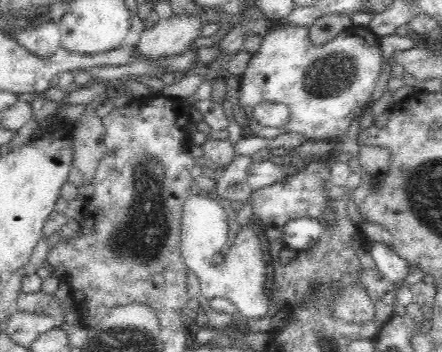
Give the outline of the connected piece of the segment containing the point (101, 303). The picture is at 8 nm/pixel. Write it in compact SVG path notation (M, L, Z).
M163 95L156 96L148 104L128 103L112 109L102 119L105 149L98 160L91 184L94 193L85 200L89 218L78 222L76 235L60 240L49 247L45 256L52 268L61 268L70 278L71 294L78 310L78 319L88 328L95 327L110 313L110 310L126 304L148 306L159 319L161 330L178 332L184 325L184 311L190 300L198 298L198 277L185 265L181 257L181 216L188 196L213 195L203 191L190 177L190 168L204 165L204 159L196 159L186 150L184 136L188 118L184 110L176 110L173 100Z

